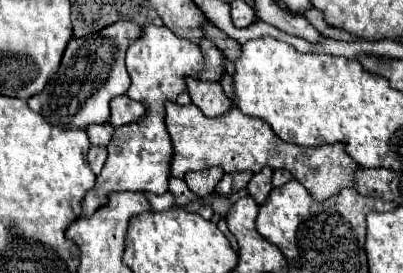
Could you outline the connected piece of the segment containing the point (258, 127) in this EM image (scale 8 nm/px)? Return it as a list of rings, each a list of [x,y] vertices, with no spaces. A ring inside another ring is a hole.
[[[168,101],[166,109],[166,129],[174,145],[174,157],[170,163],[172,177],[182,179],[188,171],[198,171],[206,167],[224,167],[226,173],[246,169],[256,173],[268,165],[272,169],[288,169],[294,179],[312,193],[316,201],[332,197],[342,187],[352,187],[352,171],[358,167],[358,163],[344,151],[342,143],[318,147],[284,143],[278,135],[274,135],[272,127],[266,121],[244,115],[238,107],[232,107],[228,113],[214,119],[206,117],[194,103],[178,105]]]

